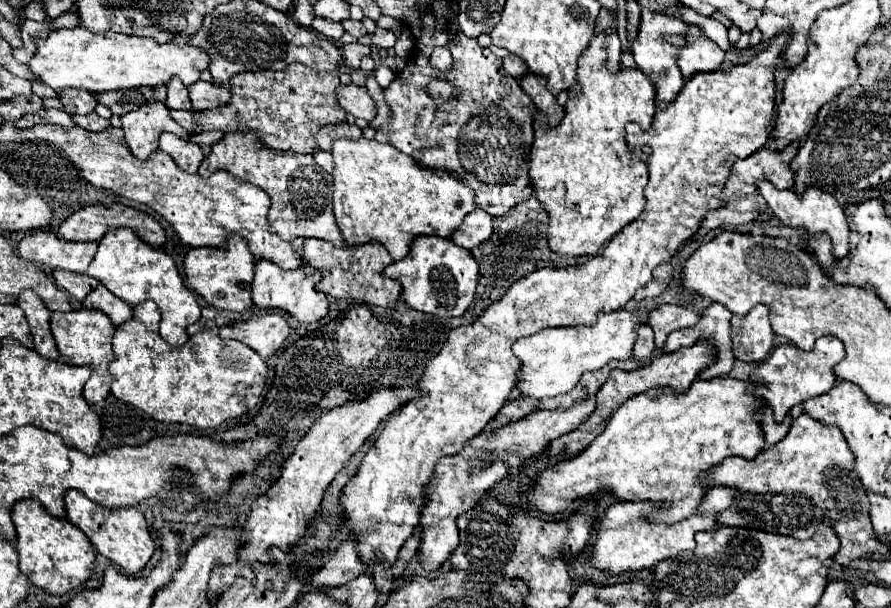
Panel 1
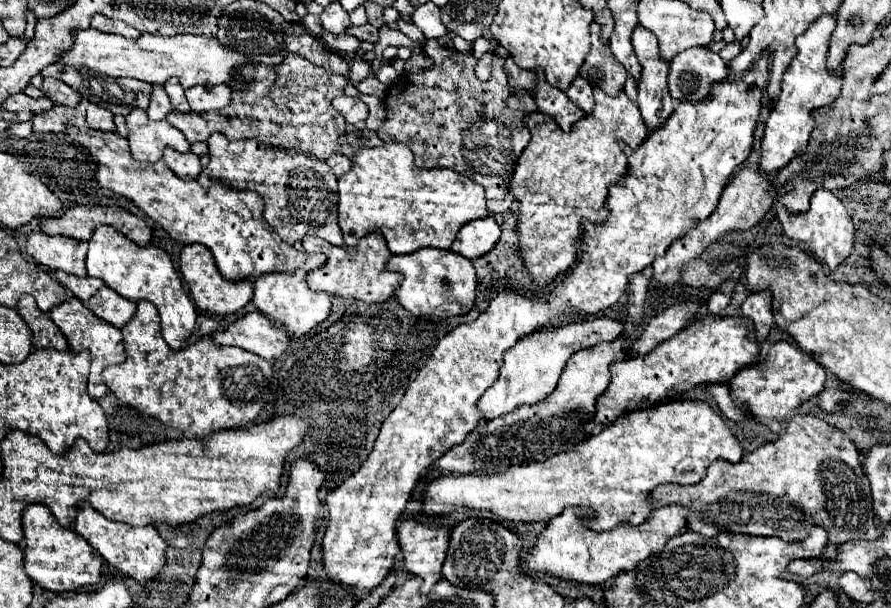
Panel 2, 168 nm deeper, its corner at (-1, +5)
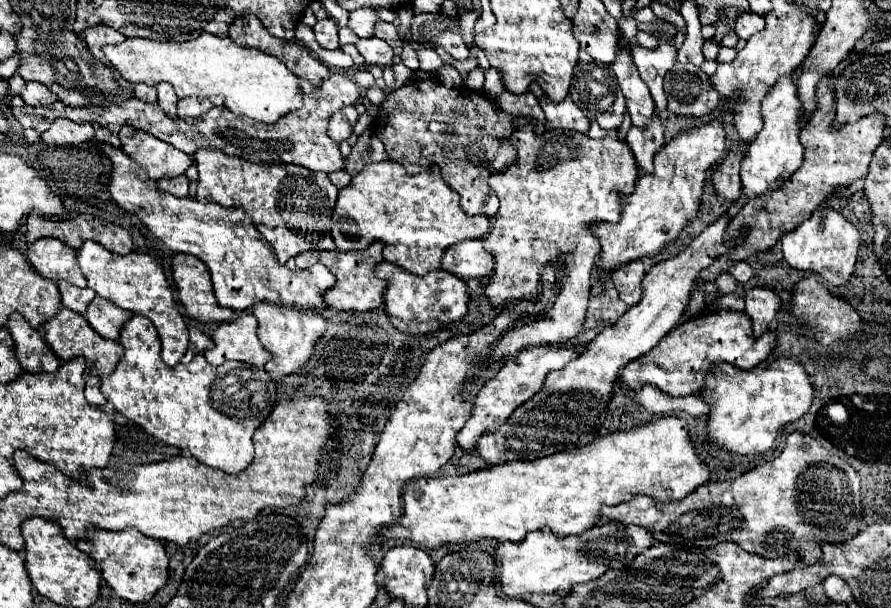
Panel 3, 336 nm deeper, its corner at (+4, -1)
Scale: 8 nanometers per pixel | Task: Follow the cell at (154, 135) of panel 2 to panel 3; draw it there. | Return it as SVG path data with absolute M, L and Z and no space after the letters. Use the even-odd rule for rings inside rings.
M124 126L118 134L122 142L122 150L136 160L152 180L160 178L176 178L188 170L194 162L192 156L172 148L170 144L154 138L148 132L136 130L132 126Z

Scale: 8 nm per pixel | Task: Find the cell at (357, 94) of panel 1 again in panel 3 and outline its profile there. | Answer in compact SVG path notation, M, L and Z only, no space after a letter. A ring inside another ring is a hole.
M346 106L342 108L340 112L336 112L332 118L330 118L330 124L328 124L328 136L332 138L332 142L340 144L344 142L350 134L352 134L352 128L354 124L358 122L358 112L354 106Z

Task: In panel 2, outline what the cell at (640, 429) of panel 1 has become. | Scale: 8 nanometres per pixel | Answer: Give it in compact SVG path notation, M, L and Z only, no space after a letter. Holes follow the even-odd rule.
M671 400L665 404L655 404L651 408L625 412L611 426L587 438L577 448L551 456L543 462L511 466L491 476L445 474L433 478L425 488L423 512L433 516L447 516L461 508L475 508L475 510L491 510L499 514L501 520L507 522L539 522L539 520L549 522L553 516L561 514L567 506L587 506L597 512L595 520L589 522L589 528L597 532L611 530L615 526L639 526L641 522L645 522L645 518L649 518L649 514L653 514L653 502L649 502L649 492L653 488L667 482L697 484L699 480L705 478L709 464L713 464L717 458L725 458L727 462L739 462L743 458L743 446L731 434L723 416L705 402Z

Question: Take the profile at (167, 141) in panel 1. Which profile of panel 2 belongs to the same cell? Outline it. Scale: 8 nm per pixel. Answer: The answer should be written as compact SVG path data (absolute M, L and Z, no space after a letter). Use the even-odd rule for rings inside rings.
M165 148L163 152L163 160L167 162L167 166L179 174L183 180L193 180L199 176L201 172L201 158L193 152L187 152L187 154L179 154L177 150L173 148Z

